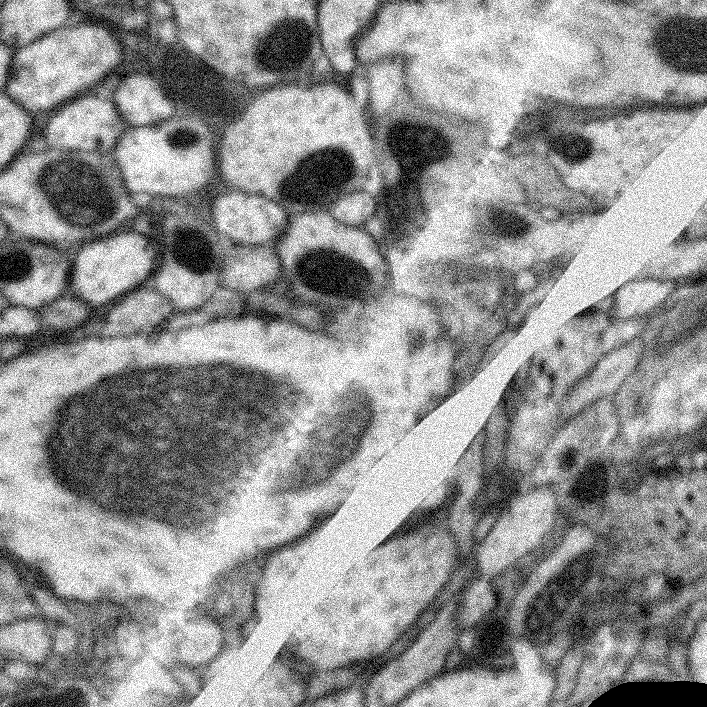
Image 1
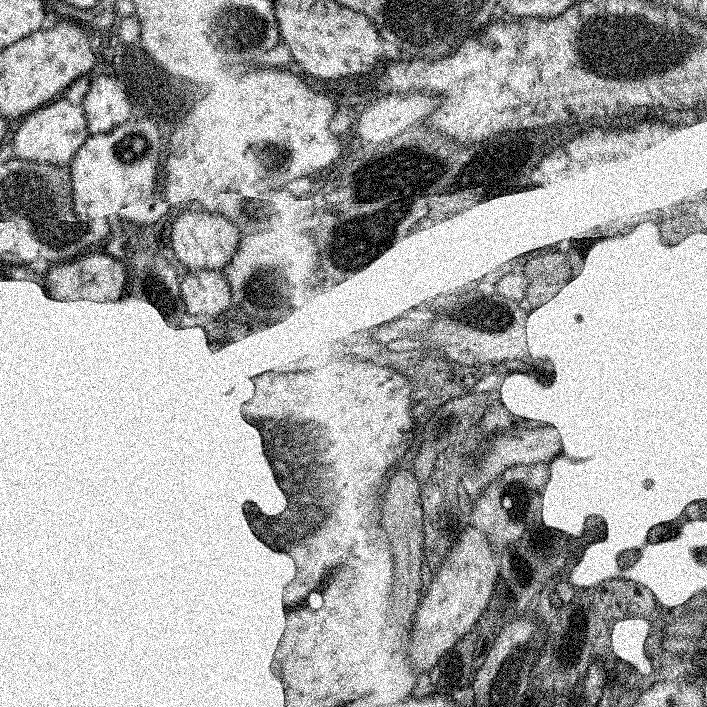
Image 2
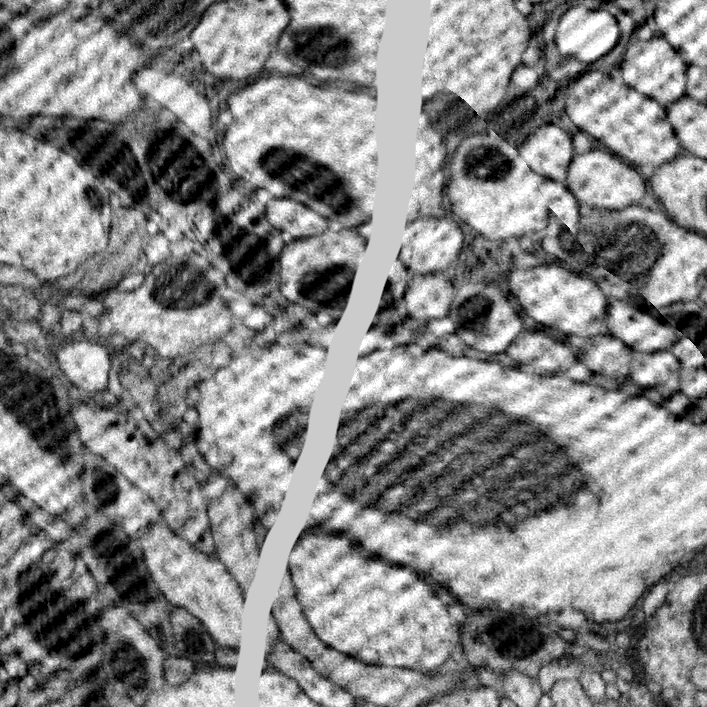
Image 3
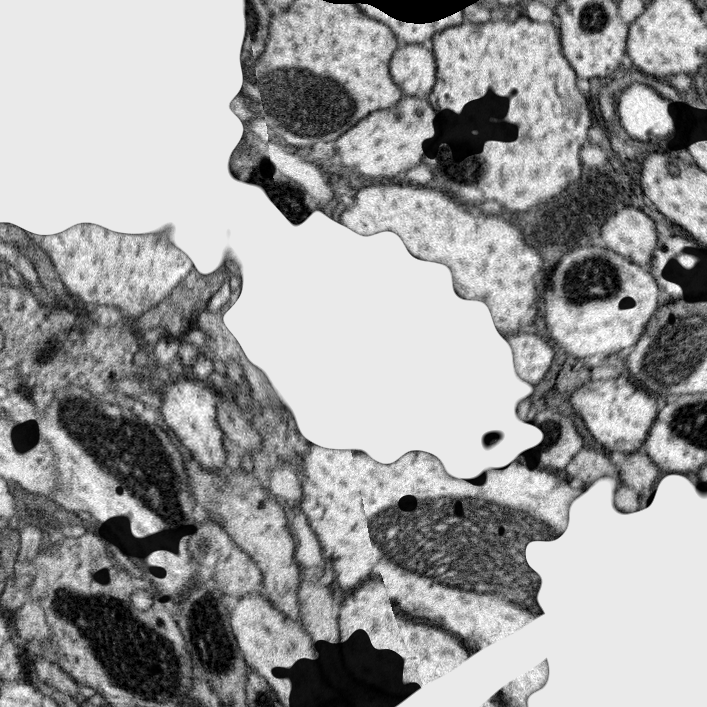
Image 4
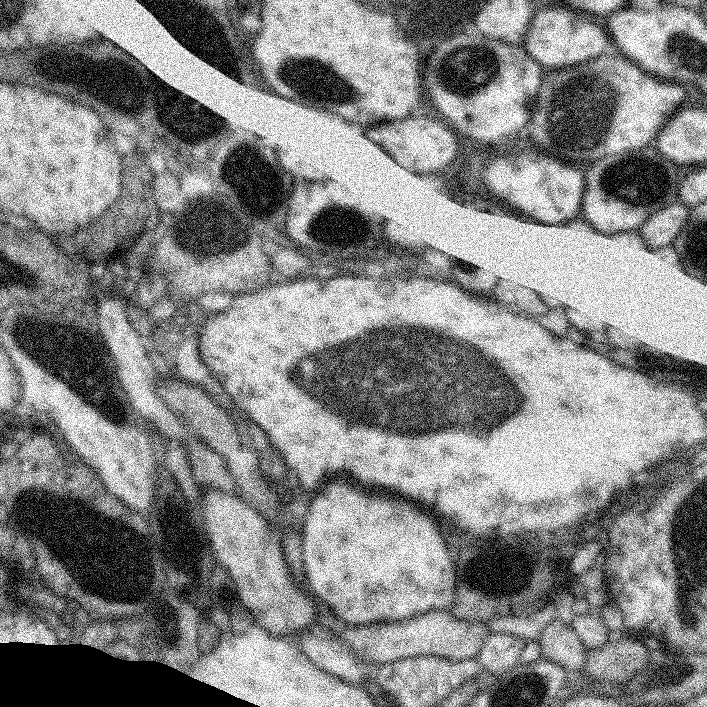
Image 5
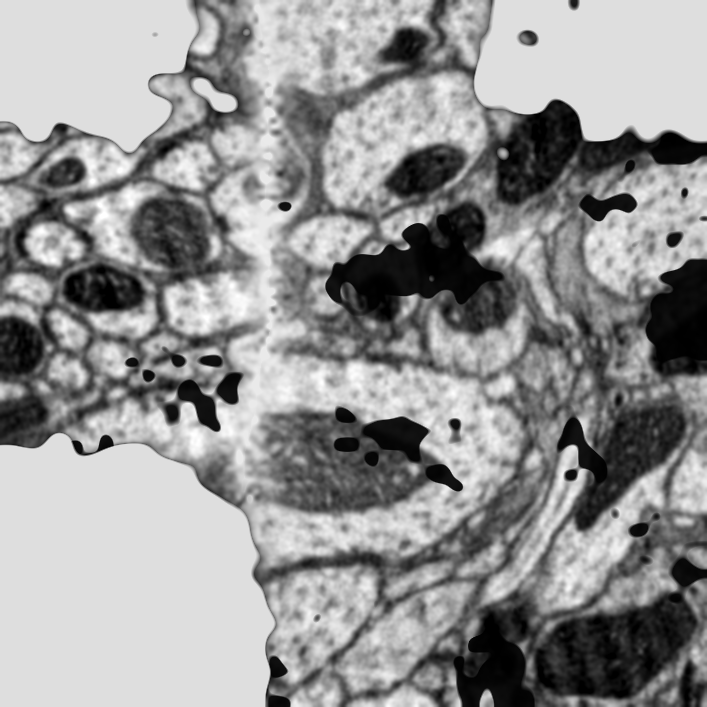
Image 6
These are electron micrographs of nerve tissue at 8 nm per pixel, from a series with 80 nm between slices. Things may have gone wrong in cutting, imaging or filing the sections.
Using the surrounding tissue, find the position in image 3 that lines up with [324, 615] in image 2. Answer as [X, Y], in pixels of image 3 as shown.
[363, 571]

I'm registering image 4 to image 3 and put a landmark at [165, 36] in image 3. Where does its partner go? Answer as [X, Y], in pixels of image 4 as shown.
[311, 135]

